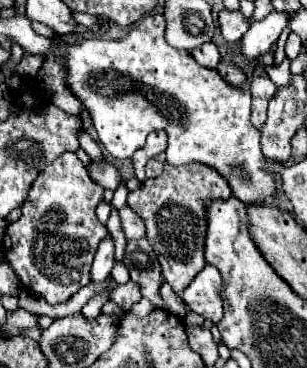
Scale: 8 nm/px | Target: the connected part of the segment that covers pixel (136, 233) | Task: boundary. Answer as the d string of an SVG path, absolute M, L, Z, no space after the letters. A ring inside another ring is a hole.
M124 206L120 210L120 222L122 222L122 232L126 234L126 238L140 238L146 236L146 228L144 222L140 220L140 216L136 216L136 212L130 206Z

